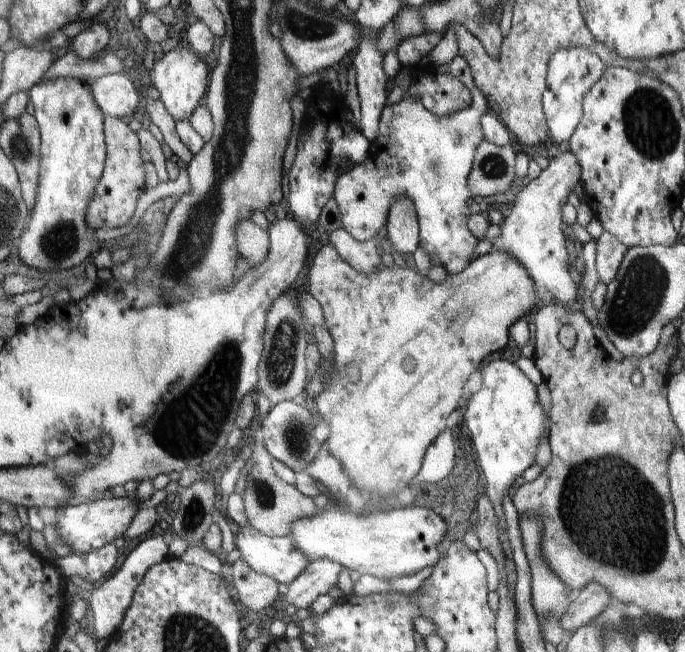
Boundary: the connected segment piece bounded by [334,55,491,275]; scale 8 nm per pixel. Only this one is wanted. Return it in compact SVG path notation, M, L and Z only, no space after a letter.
M456 55L449 63L452 76L462 81L471 92L471 105L464 110L438 116L426 110L417 99L404 99L393 105L386 105L378 123L378 136L370 143L366 160L355 164L335 180L334 200L340 207L342 228L358 242L373 239L382 226L386 226L390 207L399 197L407 197L414 205L419 222L419 246L428 254L438 254L440 264L448 275L461 273L474 260L474 249L478 239L467 227L468 200L473 194L469 191L467 180L474 165L473 158L477 146L485 141L481 118L490 112L487 98L474 84L471 68L465 58Z

